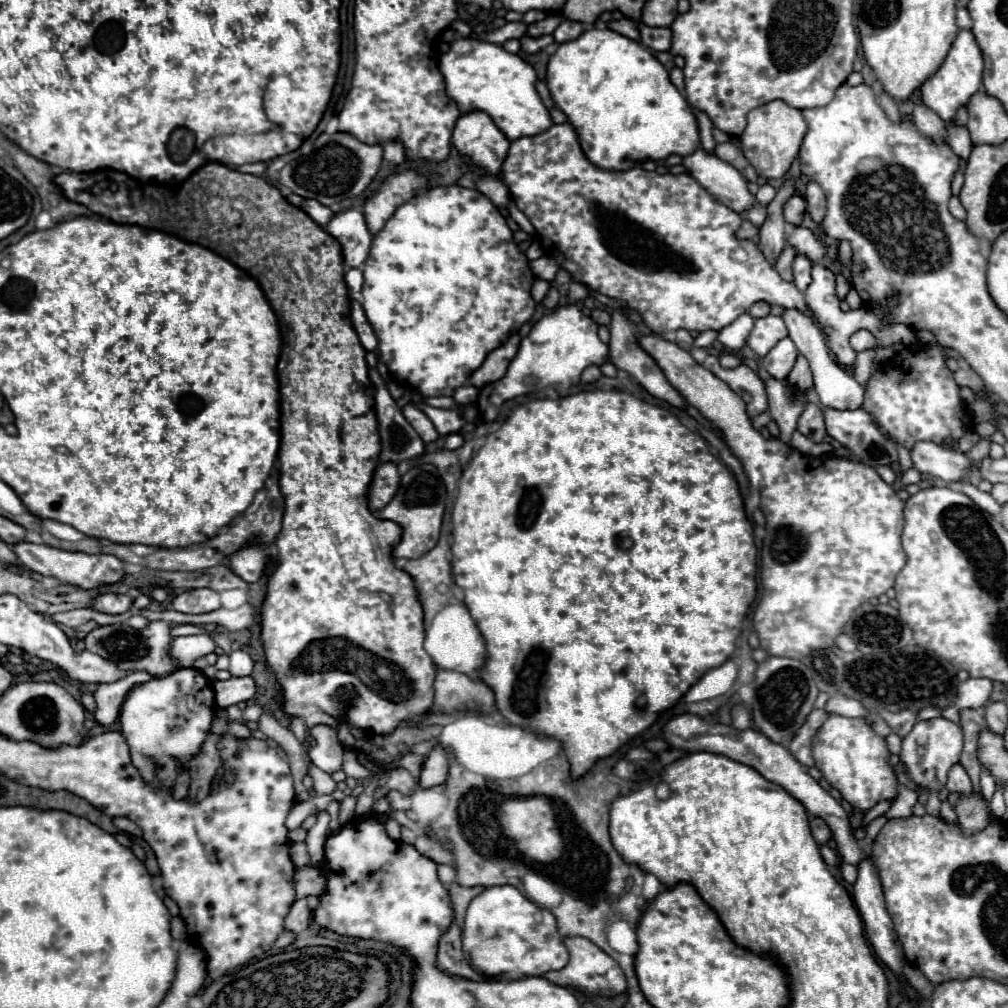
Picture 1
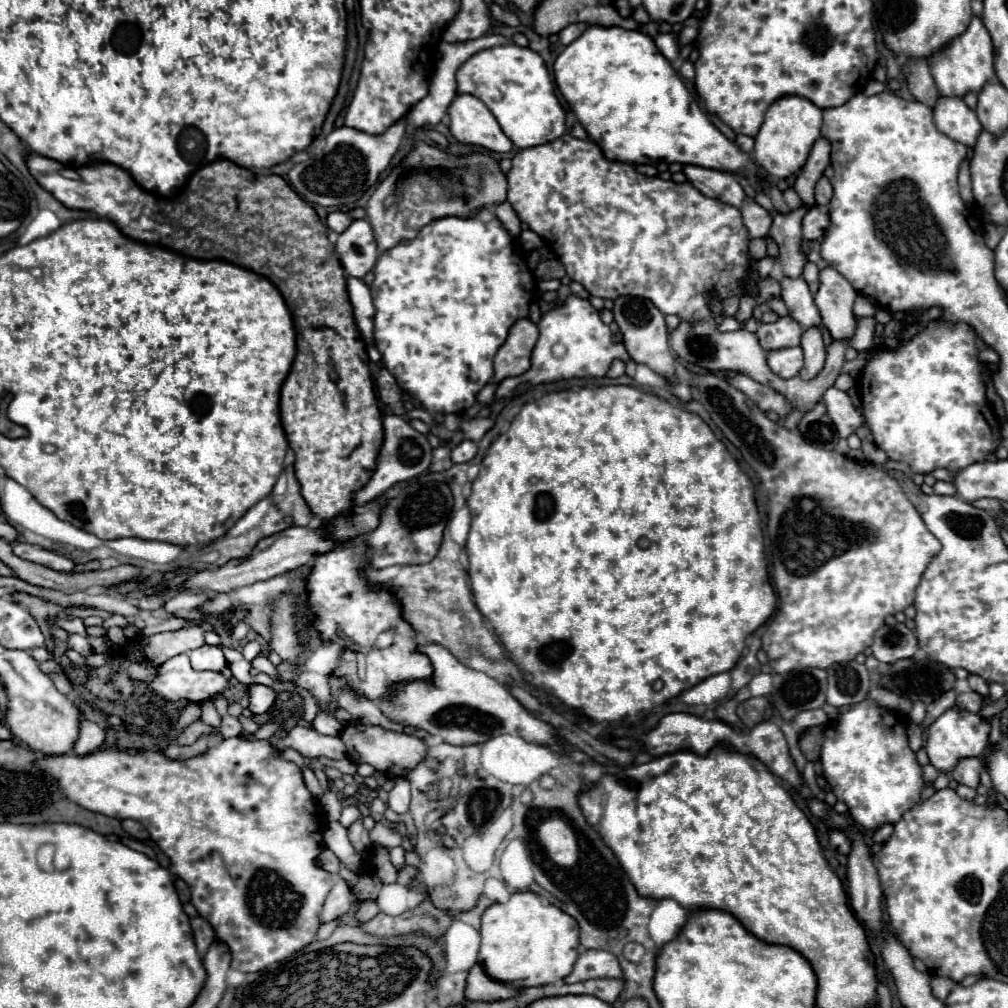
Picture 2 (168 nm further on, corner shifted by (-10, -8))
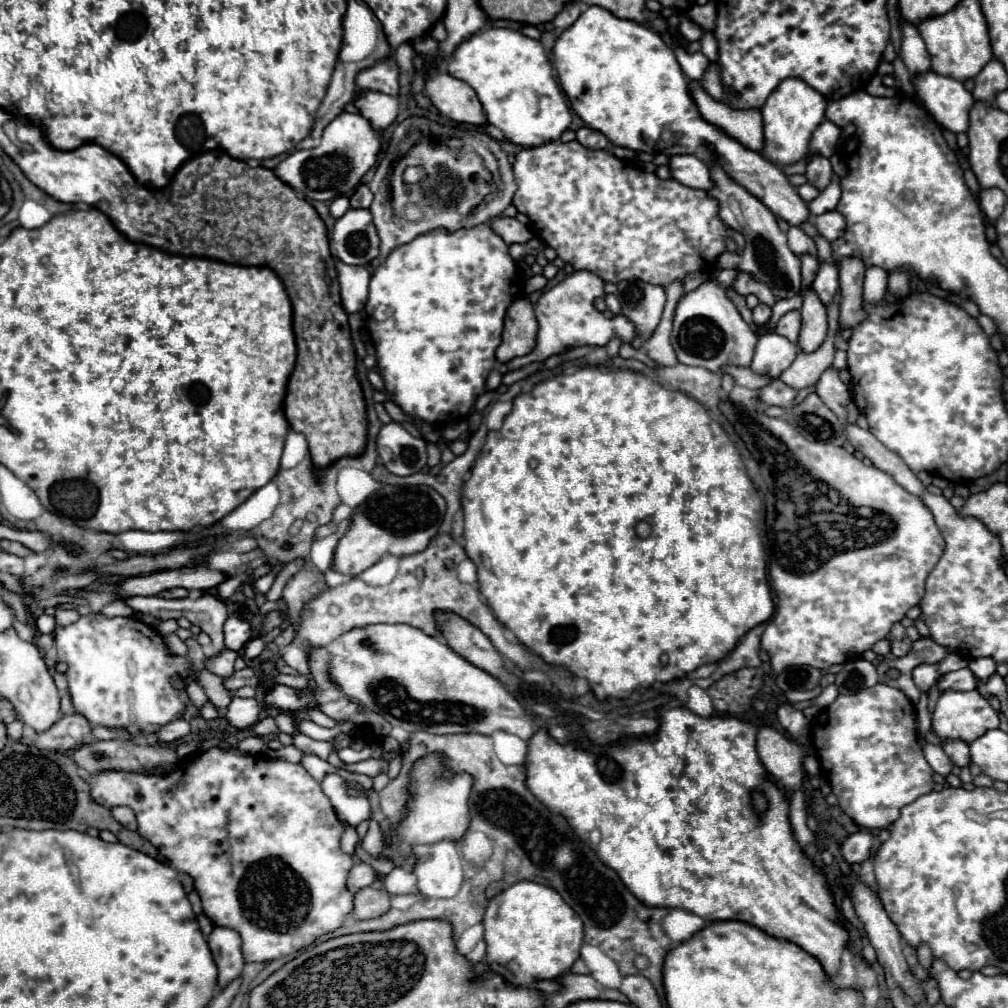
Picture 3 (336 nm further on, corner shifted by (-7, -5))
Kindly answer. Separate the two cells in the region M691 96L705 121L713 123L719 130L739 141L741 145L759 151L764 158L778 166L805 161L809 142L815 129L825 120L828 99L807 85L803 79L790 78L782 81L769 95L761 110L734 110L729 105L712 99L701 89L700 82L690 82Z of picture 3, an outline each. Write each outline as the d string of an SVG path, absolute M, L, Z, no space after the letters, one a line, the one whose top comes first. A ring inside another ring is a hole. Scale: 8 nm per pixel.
M790 78L782 81L760 110L764 133L763 148L760 153L764 158L783 168L787 168L785 165L797 163L799 159L805 161L811 136L826 119L827 104L828 99L807 85L803 79Z
M698 81L690 82L690 90L705 121L713 123L741 145L761 152L764 133L760 110L734 110L726 102L719 103L701 89Z

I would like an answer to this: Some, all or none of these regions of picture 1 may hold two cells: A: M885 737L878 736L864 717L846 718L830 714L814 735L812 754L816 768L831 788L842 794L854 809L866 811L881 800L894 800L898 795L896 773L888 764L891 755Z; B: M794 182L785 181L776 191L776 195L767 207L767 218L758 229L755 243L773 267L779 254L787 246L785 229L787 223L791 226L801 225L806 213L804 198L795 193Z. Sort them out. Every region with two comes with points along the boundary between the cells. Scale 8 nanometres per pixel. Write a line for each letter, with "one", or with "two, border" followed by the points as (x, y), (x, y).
A: one
B: two, border (794, 192), (782, 206), (782, 217), (787, 222)

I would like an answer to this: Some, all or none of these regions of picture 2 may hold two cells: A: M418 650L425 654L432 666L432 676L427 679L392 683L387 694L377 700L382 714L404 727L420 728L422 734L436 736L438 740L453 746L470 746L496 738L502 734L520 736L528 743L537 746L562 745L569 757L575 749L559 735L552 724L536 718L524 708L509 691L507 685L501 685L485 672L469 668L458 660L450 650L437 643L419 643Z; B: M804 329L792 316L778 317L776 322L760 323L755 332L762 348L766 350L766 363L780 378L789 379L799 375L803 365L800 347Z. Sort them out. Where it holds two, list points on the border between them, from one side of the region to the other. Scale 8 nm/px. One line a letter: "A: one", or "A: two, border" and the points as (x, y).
A: one
B: two, border (799, 347), (780, 347), (767, 351)

